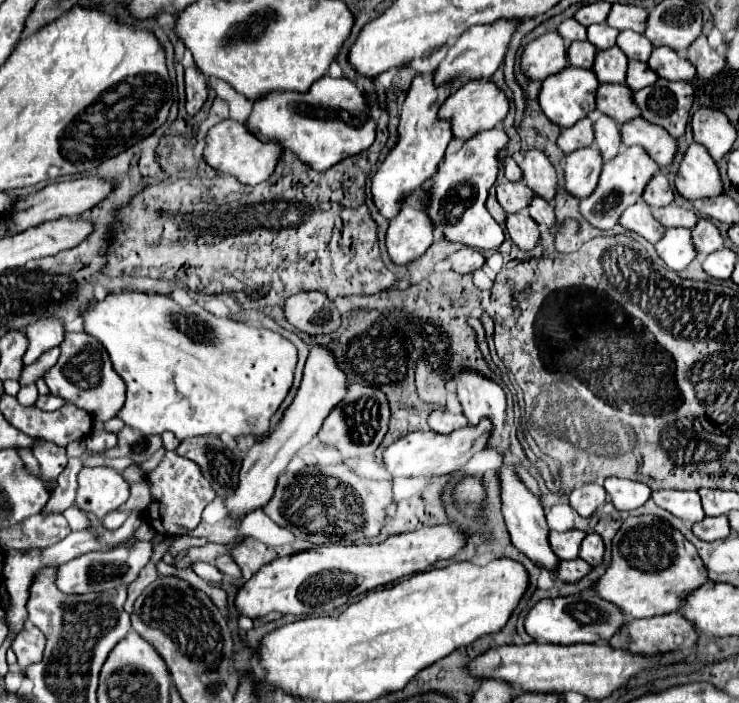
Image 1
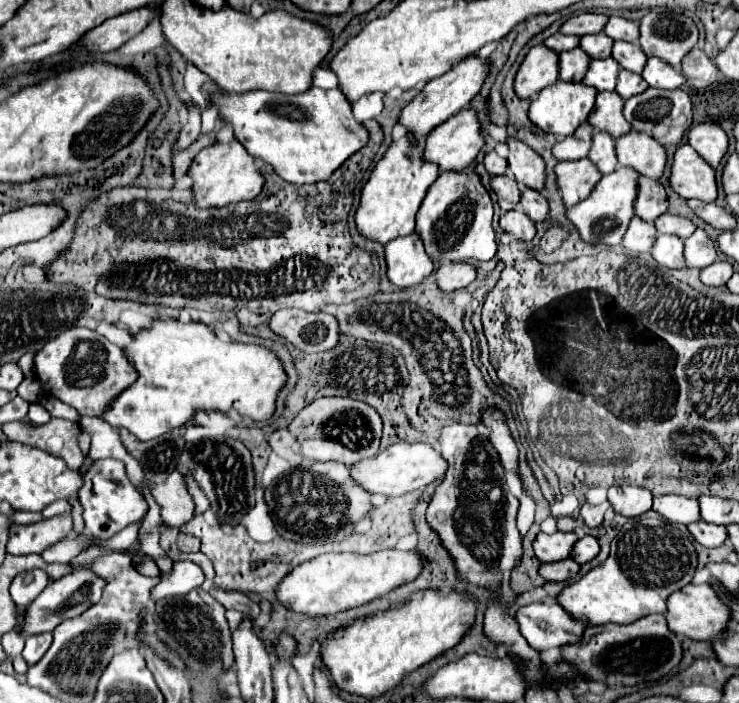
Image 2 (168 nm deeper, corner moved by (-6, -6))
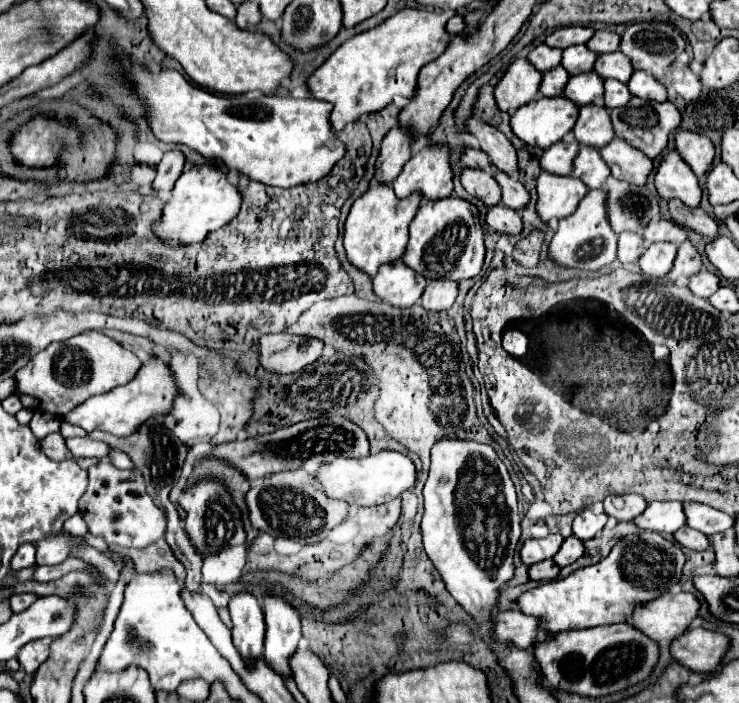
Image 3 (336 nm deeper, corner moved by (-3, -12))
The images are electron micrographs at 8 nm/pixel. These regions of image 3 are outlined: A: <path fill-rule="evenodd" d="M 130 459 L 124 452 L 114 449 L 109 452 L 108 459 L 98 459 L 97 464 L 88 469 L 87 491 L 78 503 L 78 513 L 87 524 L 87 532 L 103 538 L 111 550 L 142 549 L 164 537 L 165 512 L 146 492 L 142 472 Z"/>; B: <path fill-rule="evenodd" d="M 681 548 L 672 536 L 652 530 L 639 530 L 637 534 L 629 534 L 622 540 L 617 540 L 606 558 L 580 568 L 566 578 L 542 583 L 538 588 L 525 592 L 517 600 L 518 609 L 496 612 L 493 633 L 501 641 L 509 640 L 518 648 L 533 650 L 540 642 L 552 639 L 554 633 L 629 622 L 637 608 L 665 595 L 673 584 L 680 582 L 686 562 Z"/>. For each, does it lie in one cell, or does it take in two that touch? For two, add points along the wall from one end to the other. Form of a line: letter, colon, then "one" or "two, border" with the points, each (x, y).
A: two, border (107, 459), (114, 465), (122, 468), (135, 468)
B: two, border (518, 609), (524, 613), (536, 615), (540, 619), (541, 624), (552, 634)

